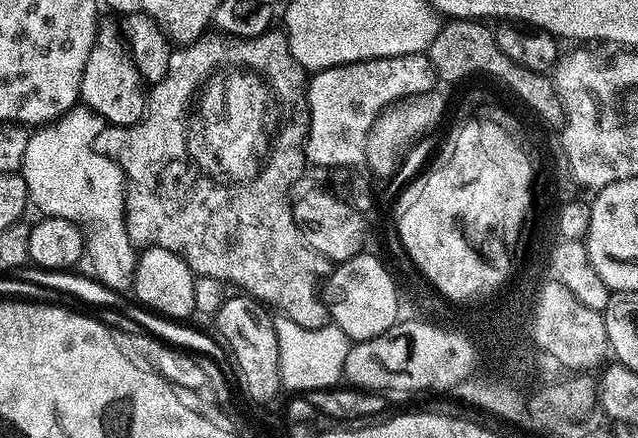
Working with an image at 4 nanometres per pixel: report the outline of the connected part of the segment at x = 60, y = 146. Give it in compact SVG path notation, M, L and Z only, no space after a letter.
M78 105L72 107L71 110L66 115L61 115L58 119L53 120L51 123L46 123L44 125L38 126L36 130L32 132L27 141L27 154L23 157L23 165L19 172L21 180L25 183L25 188L29 194L29 203L32 206L37 206L41 210L40 214L42 216L48 217L50 219L66 219L72 223L76 223L82 231L85 232L85 255L88 256L89 263L93 266L92 274L95 276L97 282L104 285L104 287L110 287L113 291L118 293L128 292L133 285L133 270L137 264L138 252L135 250L134 244L129 241L129 234L127 233L127 225L125 224L125 174L123 169L117 163L112 161L106 161L105 157L98 154L96 150L93 149L95 145L95 137L99 137L103 126L103 120L98 117L89 107L84 105Z

